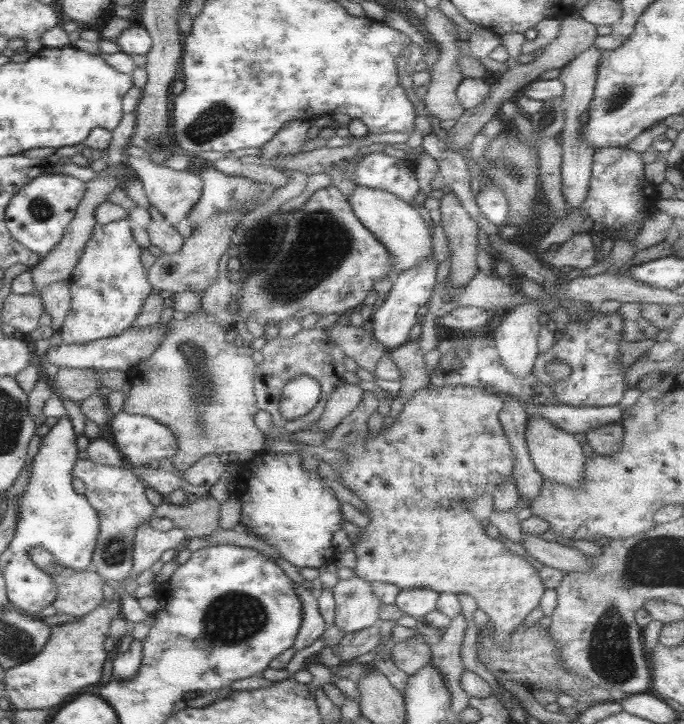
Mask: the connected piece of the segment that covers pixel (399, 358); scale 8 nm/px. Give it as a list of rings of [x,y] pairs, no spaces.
[[[409,340],[402,346],[390,350],[392,362],[396,364],[401,374],[400,384],[400,400],[404,405],[412,399],[412,395],[416,391],[426,389],[431,386],[430,375],[426,371],[426,362],[424,361],[424,353],[420,351],[418,340]]]

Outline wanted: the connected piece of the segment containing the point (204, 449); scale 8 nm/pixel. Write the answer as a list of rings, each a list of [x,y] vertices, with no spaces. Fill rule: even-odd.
[[[201,307],[199,313],[190,313],[186,321],[167,323],[160,346],[130,374],[130,391],[121,412],[152,418],[174,433],[179,452],[172,456],[172,462],[173,468],[179,471],[185,471],[200,458],[204,458],[204,455],[220,456],[234,452],[247,461],[262,452],[266,436],[254,423],[254,416],[259,409],[254,395],[257,365],[252,359],[253,349],[228,343],[224,336],[226,331],[222,329],[222,325]]]

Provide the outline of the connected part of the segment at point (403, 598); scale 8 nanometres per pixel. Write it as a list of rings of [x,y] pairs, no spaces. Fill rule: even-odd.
[[[410,588],[401,590],[395,598],[395,605],[406,616],[422,618],[429,612],[436,611],[439,592],[427,588]]]

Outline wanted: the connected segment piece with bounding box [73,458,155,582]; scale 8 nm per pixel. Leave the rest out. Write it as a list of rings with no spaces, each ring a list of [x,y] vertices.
[[[78,458],[73,466],[73,475],[84,482],[85,498],[98,512],[99,533],[91,563],[103,580],[120,582],[132,570],[136,529],[154,518],[155,507],[144,493],[146,484],[127,465],[121,467],[96,464],[90,459]]]

